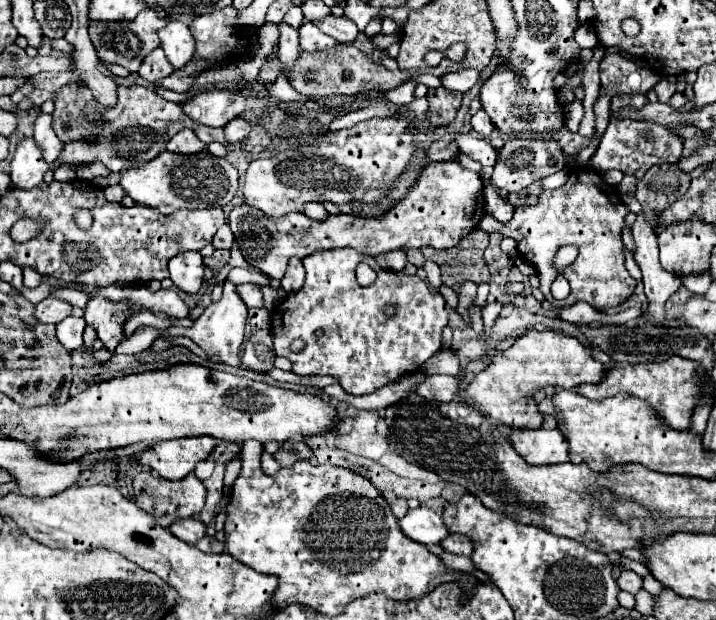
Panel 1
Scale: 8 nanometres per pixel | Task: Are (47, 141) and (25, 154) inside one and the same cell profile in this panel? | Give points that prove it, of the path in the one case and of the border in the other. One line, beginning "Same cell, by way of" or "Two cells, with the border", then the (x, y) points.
Two cells, with the border (34, 137), (45, 161), (51, 165)

